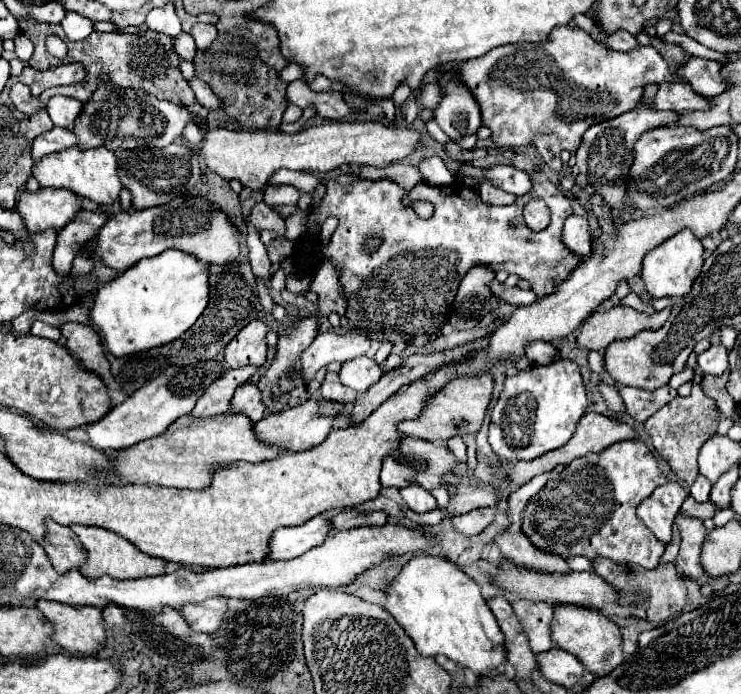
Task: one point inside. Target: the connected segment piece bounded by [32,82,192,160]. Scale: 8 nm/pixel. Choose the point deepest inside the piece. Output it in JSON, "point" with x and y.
{"point":[120,119]}

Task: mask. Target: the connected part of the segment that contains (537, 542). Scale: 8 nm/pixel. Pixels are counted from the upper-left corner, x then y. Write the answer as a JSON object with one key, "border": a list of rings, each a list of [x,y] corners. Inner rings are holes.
{"border":[[[634,438],[612,444],[604,452],[590,452],[590,456],[572,460],[558,478],[552,478],[528,502],[522,532],[540,550],[560,554],[562,558],[578,554],[592,560],[602,556],[618,564],[632,562],[652,570],[660,564],[666,546],[640,522],[636,506],[664,482],[666,478],[658,468],[658,460],[646,442]],[[556,512],[564,512],[564,516],[556,516]]]}

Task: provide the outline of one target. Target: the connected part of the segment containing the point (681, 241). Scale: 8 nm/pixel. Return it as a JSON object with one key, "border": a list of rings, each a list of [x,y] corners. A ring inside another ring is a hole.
{"border":[[[680,230],[678,234],[674,234],[672,238],[664,240],[660,246],[656,246],[654,250],[646,252],[644,262],[642,262],[642,280],[644,280],[644,288],[646,288],[648,296],[654,296],[654,298],[686,296],[690,292],[694,280],[702,272],[702,264],[704,264],[702,254],[704,254],[704,246],[690,230]]]}

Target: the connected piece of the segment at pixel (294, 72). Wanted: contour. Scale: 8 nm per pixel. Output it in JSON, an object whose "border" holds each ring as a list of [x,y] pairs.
{"border":[[[290,62],[290,64],[280,72],[280,76],[282,76],[282,80],[284,80],[284,82],[294,82],[296,78],[302,78],[302,76],[304,76],[304,70],[302,70],[302,66],[300,66],[300,64]]]}

